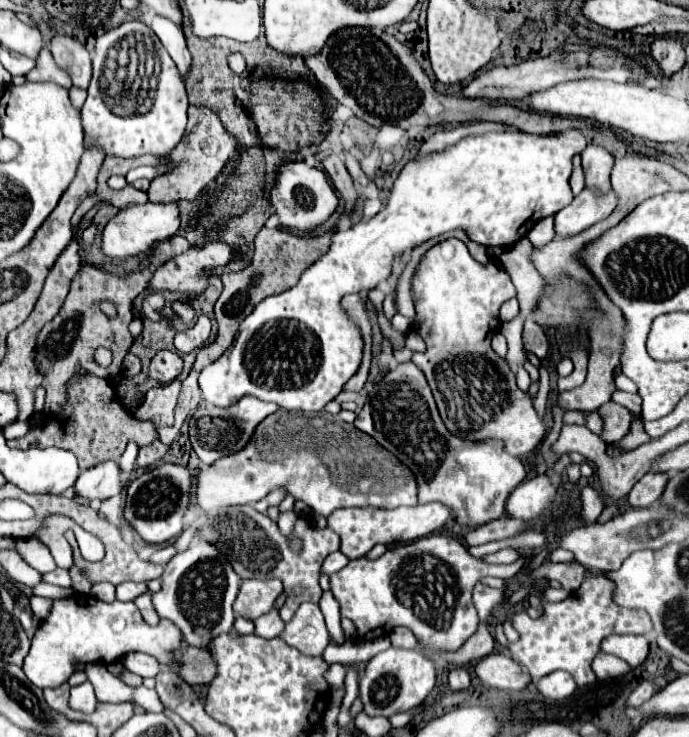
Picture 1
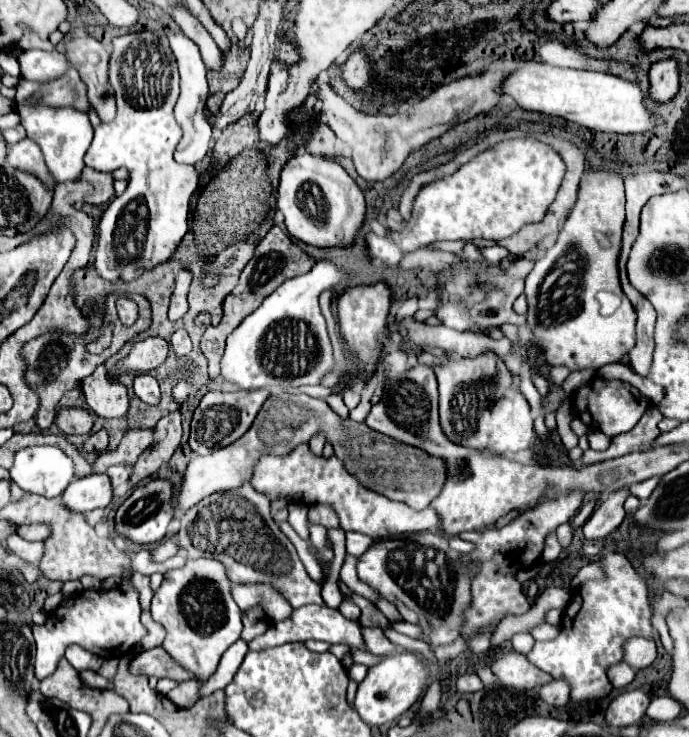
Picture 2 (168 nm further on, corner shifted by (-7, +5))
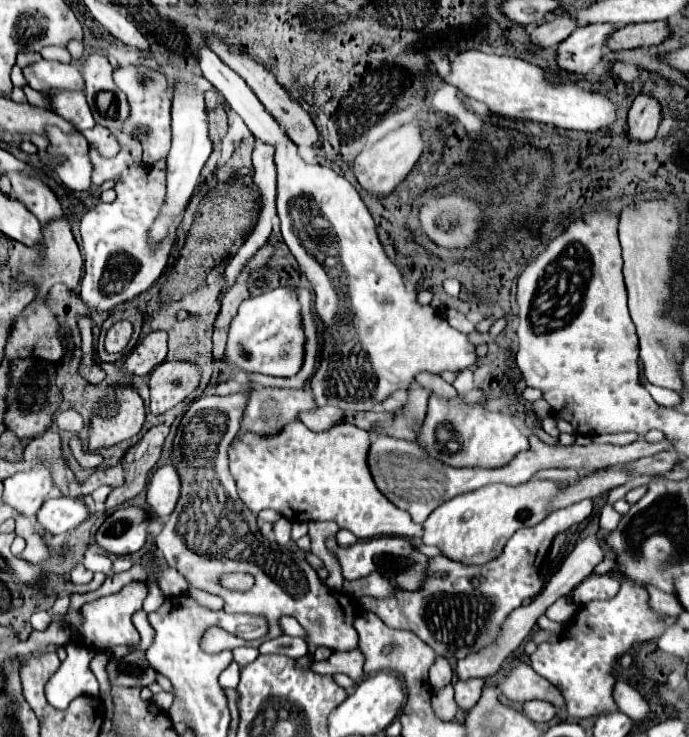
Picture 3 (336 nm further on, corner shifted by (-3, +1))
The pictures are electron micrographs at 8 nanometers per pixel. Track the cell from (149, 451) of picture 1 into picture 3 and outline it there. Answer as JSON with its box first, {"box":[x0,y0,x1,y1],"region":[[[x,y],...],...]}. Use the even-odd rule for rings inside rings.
{"box":[106,426,170,512],"region":[[[152,426],[142,436],[142,440],[132,448],[134,458],[126,458],[126,482],[120,488],[114,488],[110,492],[110,496],[106,500],[108,512],[118,508],[120,504],[124,504],[126,500],[134,498],[136,494],[140,494],[146,488],[148,478],[150,478],[156,462],[160,460],[168,432],[170,432],[168,426]]]}

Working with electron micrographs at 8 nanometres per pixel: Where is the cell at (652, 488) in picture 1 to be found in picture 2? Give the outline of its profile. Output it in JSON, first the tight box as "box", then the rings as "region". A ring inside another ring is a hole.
{"box":[628,478,658,500],"region":[[[650,478],[650,480],[644,480],[640,484],[632,484],[628,490],[630,490],[632,496],[644,500],[644,498],[648,498],[652,494],[652,490],[656,488],[656,484],[658,484],[658,478]]]}

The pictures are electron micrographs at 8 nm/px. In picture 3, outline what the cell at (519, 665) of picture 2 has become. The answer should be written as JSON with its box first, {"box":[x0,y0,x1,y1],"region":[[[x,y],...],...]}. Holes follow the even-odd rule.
{"box":[498,662,564,710],"region":[[[520,662],[506,674],[500,682],[498,688],[502,694],[514,702],[528,702],[528,700],[546,700],[564,710],[564,698],[556,686],[552,686],[546,678],[536,674],[530,664]]]}

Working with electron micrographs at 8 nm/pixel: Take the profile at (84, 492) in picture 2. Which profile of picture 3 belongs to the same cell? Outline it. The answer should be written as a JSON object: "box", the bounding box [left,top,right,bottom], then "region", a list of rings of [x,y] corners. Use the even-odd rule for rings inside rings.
{"box":[36,496,90,534],"region":[[[58,496],[42,504],[42,508],[36,514],[36,520],[40,528],[44,528],[44,532],[64,534],[76,528],[78,524],[82,524],[88,516],[90,516],[90,510],[80,496],[78,498]]]}

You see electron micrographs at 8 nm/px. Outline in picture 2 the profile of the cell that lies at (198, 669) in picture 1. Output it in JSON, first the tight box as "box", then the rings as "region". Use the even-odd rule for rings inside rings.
{"box":[128,648,192,682],"region":[[[152,648],[136,654],[130,660],[128,670],[132,674],[170,678],[176,682],[184,682],[192,678],[192,674],[188,674],[188,670],[184,670],[182,666],[176,666],[176,662],[172,662],[172,658],[168,658],[168,654],[164,654],[162,648]]]}

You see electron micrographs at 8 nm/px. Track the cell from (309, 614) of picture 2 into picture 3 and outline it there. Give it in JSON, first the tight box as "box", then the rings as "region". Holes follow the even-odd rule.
{"box":[232,646,258,668],"region":[[[248,646],[234,648],[234,650],[232,650],[232,654],[234,654],[234,660],[238,662],[238,666],[240,666],[240,668],[244,668],[246,664],[250,664],[250,662],[252,662],[252,660],[258,656],[258,650],[254,650],[250,656],[248,656],[248,650],[250,650]]]}

